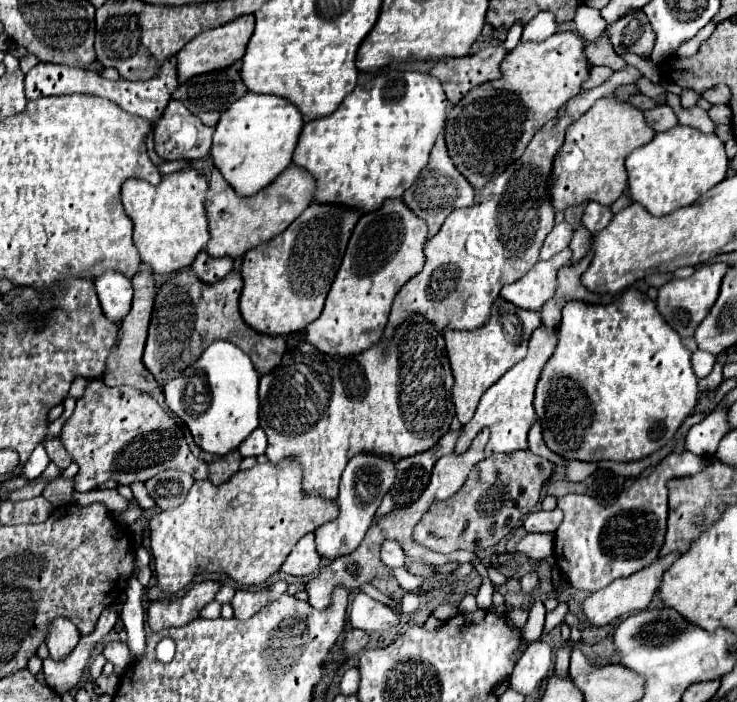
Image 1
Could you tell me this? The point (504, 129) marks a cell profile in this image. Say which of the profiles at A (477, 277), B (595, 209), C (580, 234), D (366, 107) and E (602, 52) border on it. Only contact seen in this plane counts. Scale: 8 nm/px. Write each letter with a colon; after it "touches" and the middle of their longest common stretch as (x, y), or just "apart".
A: touches (530, 140)
B: apart
C: apart
D: touches (445, 121)
E: touches (586, 55)

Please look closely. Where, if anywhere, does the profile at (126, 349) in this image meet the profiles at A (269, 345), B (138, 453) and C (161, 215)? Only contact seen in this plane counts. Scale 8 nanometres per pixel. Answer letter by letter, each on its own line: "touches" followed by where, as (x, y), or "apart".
A: touches (145, 343)
B: touches (136, 389)
C: touches (150, 267)

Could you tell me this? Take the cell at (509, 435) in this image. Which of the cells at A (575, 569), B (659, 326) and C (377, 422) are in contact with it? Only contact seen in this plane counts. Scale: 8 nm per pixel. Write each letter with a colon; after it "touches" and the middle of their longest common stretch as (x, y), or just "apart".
A: apart
B: touches (540, 374)
C: apart

